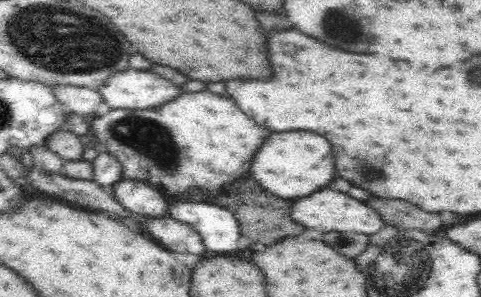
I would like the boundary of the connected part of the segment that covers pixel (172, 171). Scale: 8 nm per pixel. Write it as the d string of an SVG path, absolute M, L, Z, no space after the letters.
M207 89L201 90L201 92L181 91L177 96L174 96L171 100L165 102L165 104L156 106L155 108L139 110L118 108L111 109L111 111L102 116L92 115L90 129L91 134L101 142L100 146L102 146L102 150L113 156L113 158L118 159L122 168L123 178L135 179L136 181L149 183L151 186L161 186L164 192L167 192L176 198L183 198L181 194L194 192L193 188L195 188L195 186L199 186L199 188L201 188L201 190L205 190L205 192L207 192L207 190L217 190L217 188L221 188L221 184L223 184L223 182L221 182L221 178L223 178L223 176L233 176L233 178L237 178L237 176L241 176L243 172L247 172L247 164L249 164L249 160L251 160L251 156L253 156L255 148L259 148L259 144L261 144L261 142L263 142L263 138L267 136L267 128L259 128L255 122L251 122L247 116L243 116L243 112L235 106L231 97L212 93Z

